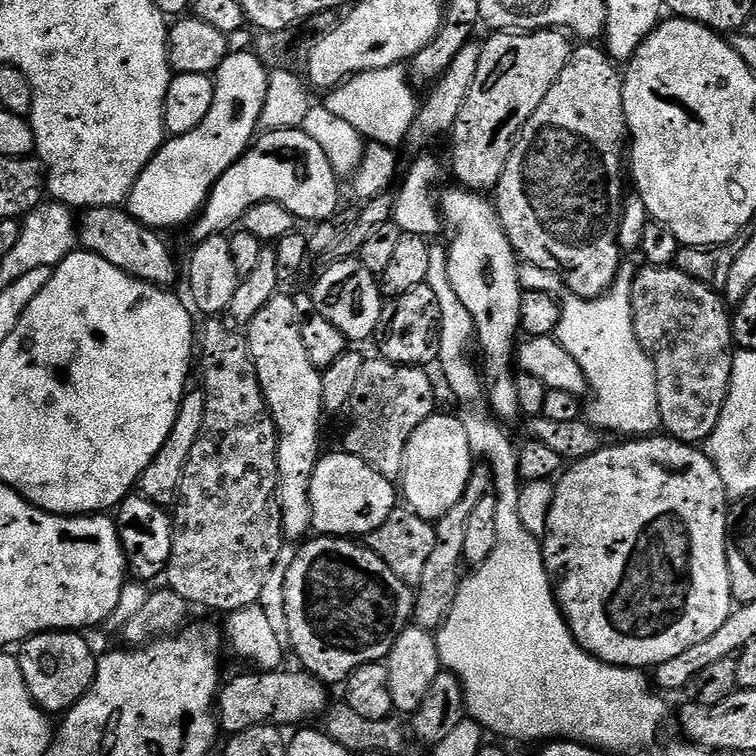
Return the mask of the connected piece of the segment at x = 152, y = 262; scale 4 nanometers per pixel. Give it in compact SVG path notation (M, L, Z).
M102 204L89 207L85 212L88 213L78 220L78 244L83 251L102 257L127 276L145 280L147 284L172 286L176 280L176 260L157 229L136 220L120 206Z

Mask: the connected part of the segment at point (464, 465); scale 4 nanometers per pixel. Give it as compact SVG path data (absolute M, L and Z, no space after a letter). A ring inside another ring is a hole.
M436 412L430 419L418 426L407 444L407 454L404 458L402 494L409 502L407 504L416 515L429 522L437 522L454 506L458 505L466 493L474 467L474 457L466 428L460 420L452 424L452 428L444 428L447 413Z

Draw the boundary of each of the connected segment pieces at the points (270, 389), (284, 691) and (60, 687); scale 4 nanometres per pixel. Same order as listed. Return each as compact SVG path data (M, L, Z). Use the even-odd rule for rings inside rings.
M278 294L270 298L270 302L248 321L246 331L246 351L258 370L258 382L272 412L272 421L276 423L276 435L280 438L278 495L284 539L300 542L313 531L310 482L322 455L320 419L326 416L322 402L322 372L310 362L310 354L306 354L306 342L302 342L302 312L296 309L290 297Z
M303 670L286 671L252 672L254 674L242 674L229 683L227 681L217 697L219 727L223 731L225 729L227 735L233 736L258 725L287 728L286 726L300 724L318 714L323 715L330 704L324 682Z
M76 630L39 632L29 636L19 645L18 659L22 678L34 702L49 714L69 712L92 689L98 663L97 653L92 653L87 638Z

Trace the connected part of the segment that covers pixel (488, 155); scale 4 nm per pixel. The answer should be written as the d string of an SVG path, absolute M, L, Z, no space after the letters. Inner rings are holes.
M551 29L542 32L500 30L483 41L474 82L450 131L450 172L461 180L459 183L465 189L481 194L495 189L502 170L506 170L517 136L534 110L542 106L546 94L550 94L550 86L554 86L558 74L568 65L574 51L571 42L563 31Z

